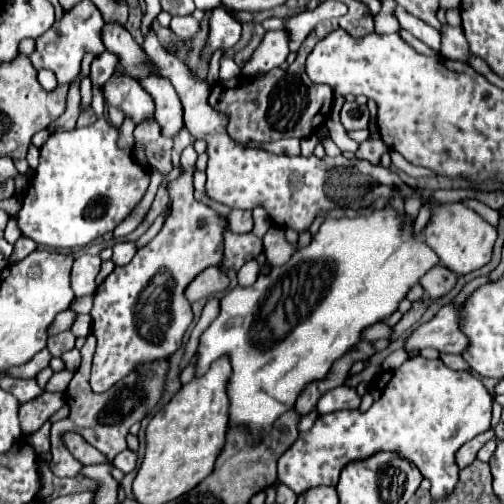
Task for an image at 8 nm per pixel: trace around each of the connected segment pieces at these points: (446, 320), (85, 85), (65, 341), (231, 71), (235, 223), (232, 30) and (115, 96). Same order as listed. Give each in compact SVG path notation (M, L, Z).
M463 305L441 308L431 322L425 322L411 334L405 350L409 352L415 348L421 350L433 346L443 354L463 354L463 350L469 348L469 340L459 328L459 312Z
M88 76L81 80L81 110L91 104L92 98L92 82Z
M71 330L67 332L61 332L61 334L55 334L55 336L49 336L49 342L47 342L47 348L53 356L61 356L63 352L71 350L75 346L75 336Z
M227 54L221 56L221 80L227 80L227 78L233 78L233 76L239 76L241 74L241 68L233 62L233 58L229 58Z
M233 210L229 216L229 230L231 232L251 232L253 230L253 216L249 210Z
M215 8L209 18L209 38L201 58L209 62L215 50L229 50L231 46L237 44L239 36L241 36L241 24L223 8Z
M117 70L103 86L105 102L121 108L125 116L131 116L135 124L139 124L145 118L151 118L155 112L153 98L141 88L141 84L121 70Z

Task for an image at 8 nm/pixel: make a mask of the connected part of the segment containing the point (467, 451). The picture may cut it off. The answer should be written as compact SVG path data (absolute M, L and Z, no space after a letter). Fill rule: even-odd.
M487 430L487 432L481 432L479 436L475 436L473 440L469 440L465 446L461 446L461 450L457 450L457 454L455 454L457 466L459 466L461 470L463 470L465 466L469 466L469 464L475 460L479 448L481 448L487 440L491 440L491 438L495 438L495 434L493 434L493 430Z

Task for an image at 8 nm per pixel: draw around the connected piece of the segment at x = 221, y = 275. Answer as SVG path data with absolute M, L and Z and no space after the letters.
M213 266L205 272L201 272L187 288L187 300L189 302L197 302L201 298L207 298L207 296L217 296L217 294L223 294L225 290L229 288L229 278L227 274L219 268L219 266Z

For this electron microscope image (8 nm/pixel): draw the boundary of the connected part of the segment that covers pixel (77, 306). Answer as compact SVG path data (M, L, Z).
M93 295L75 298L70 307L77 314L89 314L93 304Z

